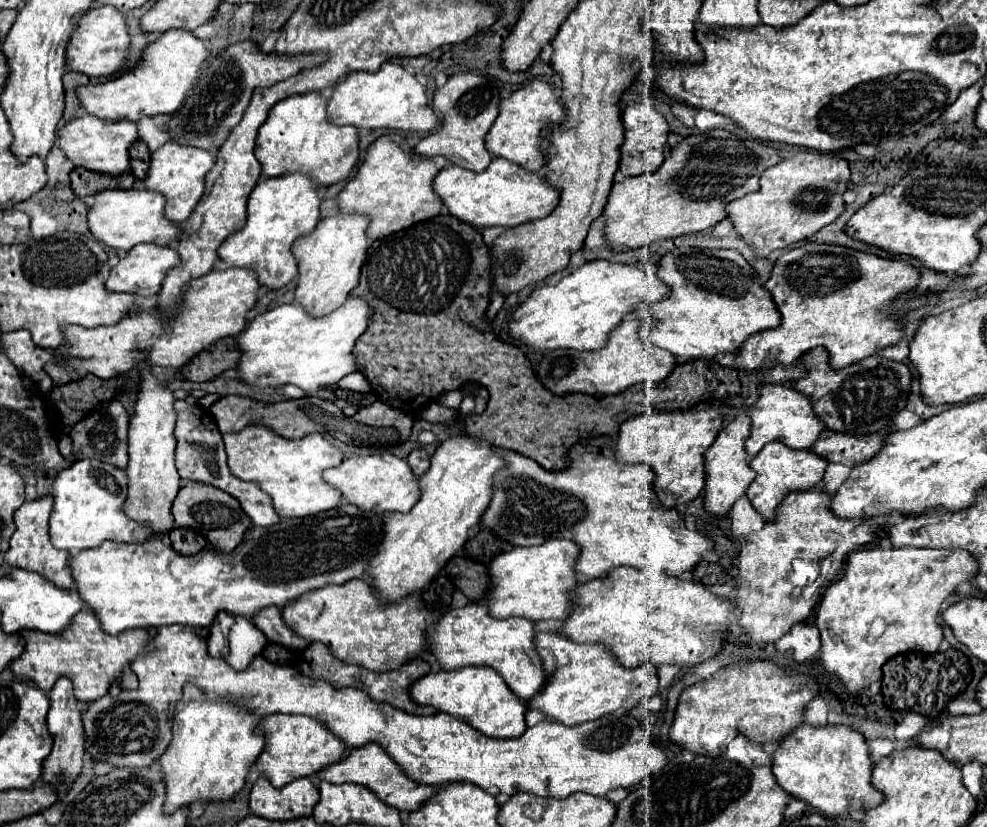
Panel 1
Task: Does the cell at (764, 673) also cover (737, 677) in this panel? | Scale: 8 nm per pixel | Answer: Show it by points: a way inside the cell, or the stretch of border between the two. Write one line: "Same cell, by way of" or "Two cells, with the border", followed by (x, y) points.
Same cell, by way of (751, 676)

